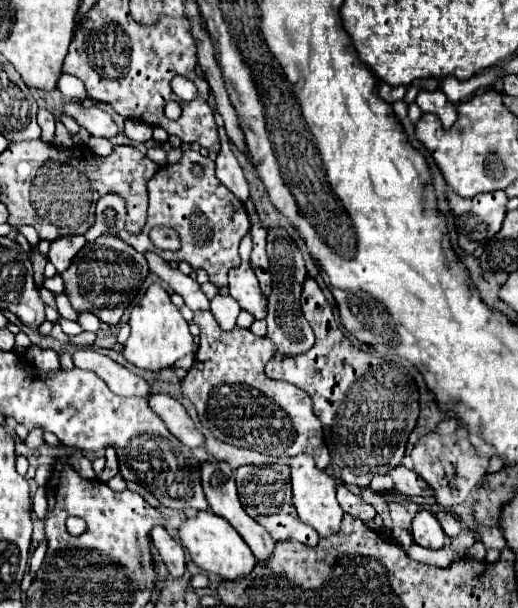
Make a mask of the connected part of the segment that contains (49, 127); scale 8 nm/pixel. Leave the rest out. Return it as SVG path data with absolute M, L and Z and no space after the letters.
M39 110L37 122L42 130L41 140L45 143L52 144L55 138L56 129L56 121L53 114L47 112L47 110Z

